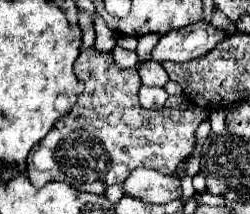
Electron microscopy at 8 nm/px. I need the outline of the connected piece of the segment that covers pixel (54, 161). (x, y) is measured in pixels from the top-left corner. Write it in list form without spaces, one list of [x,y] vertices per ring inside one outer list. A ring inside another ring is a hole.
[[[94,48],[84,50],[76,64],[74,74],[78,82],[84,84],[84,94],[78,98],[76,106],[68,116],[56,122],[52,132],[36,144],[36,148],[28,156],[28,178],[36,188],[42,188],[46,182],[64,182],[80,192],[104,194],[108,186],[124,182],[130,172],[138,166],[154,168],[162,174],[174,174],[178,164],[182,164],[194,148],[194,130],[202,120],[208,118],[208,112],[200,106],[178,110],[178,108],[162,108],[162,110],[146,110],[138,102],[138,88],[142,86],[138,70],[128,68],[122,70],[112,64],[112,54],[98,54]]]

